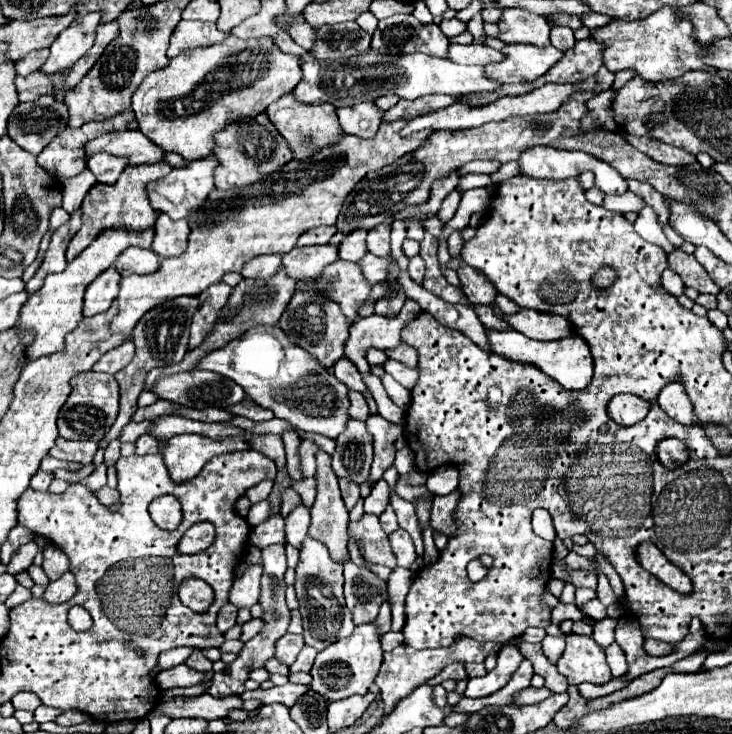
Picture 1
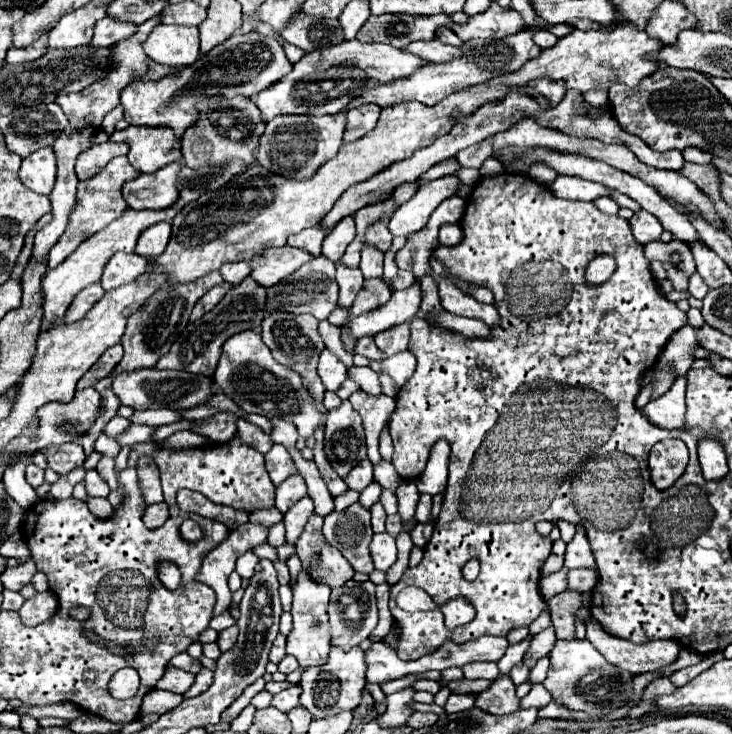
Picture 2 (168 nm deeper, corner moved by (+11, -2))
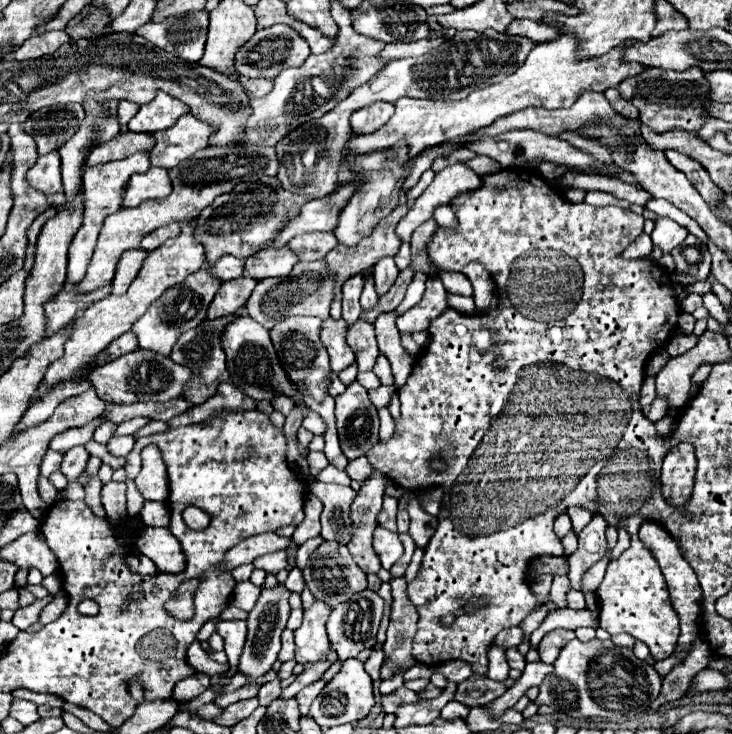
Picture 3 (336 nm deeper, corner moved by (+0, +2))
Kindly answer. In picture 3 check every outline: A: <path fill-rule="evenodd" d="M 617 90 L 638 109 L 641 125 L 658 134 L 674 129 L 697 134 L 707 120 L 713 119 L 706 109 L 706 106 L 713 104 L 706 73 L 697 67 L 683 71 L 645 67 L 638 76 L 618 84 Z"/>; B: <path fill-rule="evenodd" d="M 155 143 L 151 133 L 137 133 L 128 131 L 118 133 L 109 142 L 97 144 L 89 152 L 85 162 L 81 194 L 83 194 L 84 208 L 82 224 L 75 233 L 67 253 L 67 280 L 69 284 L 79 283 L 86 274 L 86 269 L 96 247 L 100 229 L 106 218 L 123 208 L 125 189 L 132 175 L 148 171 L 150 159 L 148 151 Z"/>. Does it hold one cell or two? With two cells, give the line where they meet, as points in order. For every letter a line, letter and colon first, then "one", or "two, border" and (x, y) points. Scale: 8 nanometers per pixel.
A: one
B: two, border (147, 151), (131, 153), (121, 159), (85, 167)

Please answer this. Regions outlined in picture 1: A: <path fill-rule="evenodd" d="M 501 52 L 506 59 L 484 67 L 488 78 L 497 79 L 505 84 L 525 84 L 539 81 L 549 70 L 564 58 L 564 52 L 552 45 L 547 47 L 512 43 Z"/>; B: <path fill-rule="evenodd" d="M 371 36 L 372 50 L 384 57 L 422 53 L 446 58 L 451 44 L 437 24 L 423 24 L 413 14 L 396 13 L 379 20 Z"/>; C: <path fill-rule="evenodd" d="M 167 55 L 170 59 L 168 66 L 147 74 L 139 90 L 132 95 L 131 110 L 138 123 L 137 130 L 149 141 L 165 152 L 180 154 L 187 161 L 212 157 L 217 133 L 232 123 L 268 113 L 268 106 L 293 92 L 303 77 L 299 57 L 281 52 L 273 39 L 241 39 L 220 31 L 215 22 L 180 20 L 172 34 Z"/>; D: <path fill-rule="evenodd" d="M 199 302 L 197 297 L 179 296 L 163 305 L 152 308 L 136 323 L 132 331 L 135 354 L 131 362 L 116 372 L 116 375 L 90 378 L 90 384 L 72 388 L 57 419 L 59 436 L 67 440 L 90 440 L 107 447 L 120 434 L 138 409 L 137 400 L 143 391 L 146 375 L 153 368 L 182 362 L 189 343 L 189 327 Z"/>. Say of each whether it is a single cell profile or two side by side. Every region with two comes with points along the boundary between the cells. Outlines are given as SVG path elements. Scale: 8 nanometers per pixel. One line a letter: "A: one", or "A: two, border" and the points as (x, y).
A: one
B: one
C: two, border (227, 34), (215, 43), (197, 45), (178, 53), (170, 59)
D: two, border (115, 375), (114, 379), (119, 390), (118, 412), (110, 428), (98, 442)

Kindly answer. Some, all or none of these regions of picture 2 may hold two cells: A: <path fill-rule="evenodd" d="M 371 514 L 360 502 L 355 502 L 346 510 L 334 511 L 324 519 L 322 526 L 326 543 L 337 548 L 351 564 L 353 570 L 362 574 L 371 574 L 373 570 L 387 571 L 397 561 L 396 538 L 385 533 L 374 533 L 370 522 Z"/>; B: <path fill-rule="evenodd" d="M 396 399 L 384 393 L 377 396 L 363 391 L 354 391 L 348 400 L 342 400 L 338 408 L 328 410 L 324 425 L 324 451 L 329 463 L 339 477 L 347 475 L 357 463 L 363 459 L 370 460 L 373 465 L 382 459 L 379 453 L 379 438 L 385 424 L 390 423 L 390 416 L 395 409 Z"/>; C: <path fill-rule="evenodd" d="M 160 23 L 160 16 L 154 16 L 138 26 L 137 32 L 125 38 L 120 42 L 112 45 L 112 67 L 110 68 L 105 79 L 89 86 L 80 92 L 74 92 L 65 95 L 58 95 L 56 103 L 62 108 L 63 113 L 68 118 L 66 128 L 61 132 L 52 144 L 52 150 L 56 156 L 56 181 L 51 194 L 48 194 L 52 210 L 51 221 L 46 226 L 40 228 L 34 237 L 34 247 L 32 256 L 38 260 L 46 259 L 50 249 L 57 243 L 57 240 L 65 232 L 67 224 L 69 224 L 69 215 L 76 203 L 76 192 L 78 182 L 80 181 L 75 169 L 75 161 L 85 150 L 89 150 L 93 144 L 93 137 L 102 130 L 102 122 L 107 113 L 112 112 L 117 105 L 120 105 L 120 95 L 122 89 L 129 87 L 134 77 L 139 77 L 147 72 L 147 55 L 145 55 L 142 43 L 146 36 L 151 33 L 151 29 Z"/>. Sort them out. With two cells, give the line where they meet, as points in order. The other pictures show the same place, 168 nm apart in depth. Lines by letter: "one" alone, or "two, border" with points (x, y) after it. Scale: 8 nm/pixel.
A: two, border (374, 533), (369, 540), (368, 549), (370, 558), (376, 568)
B: two, border (348, 399), (352, 408), (360, 416), (368, 458)
C: one

